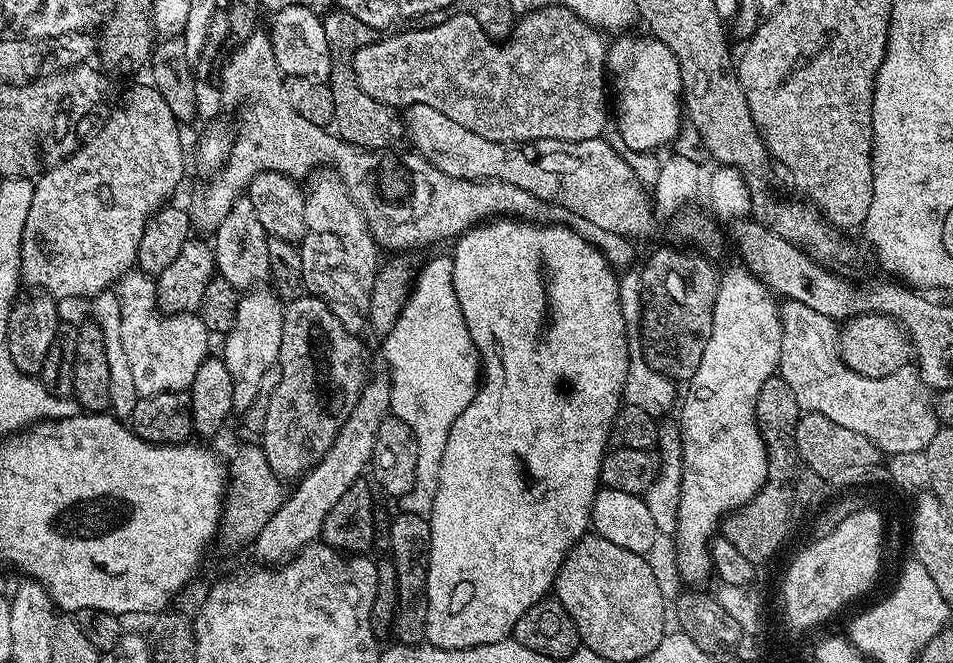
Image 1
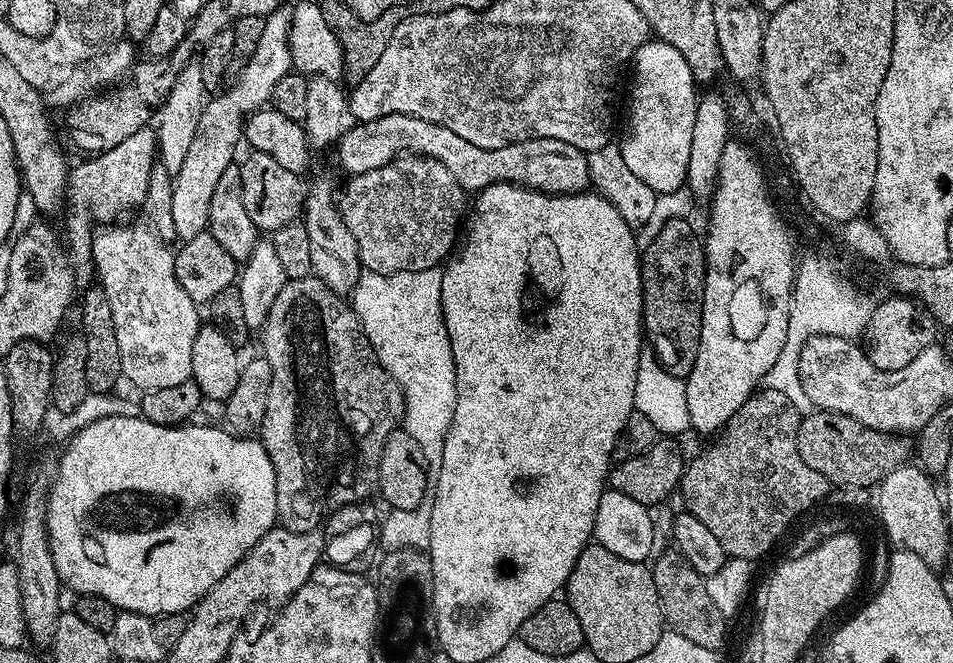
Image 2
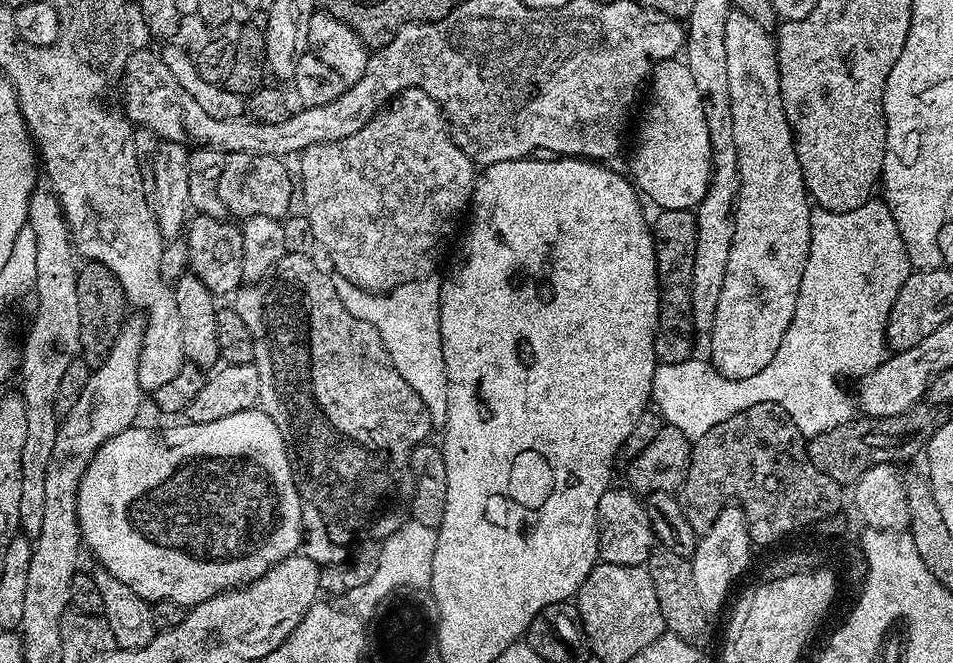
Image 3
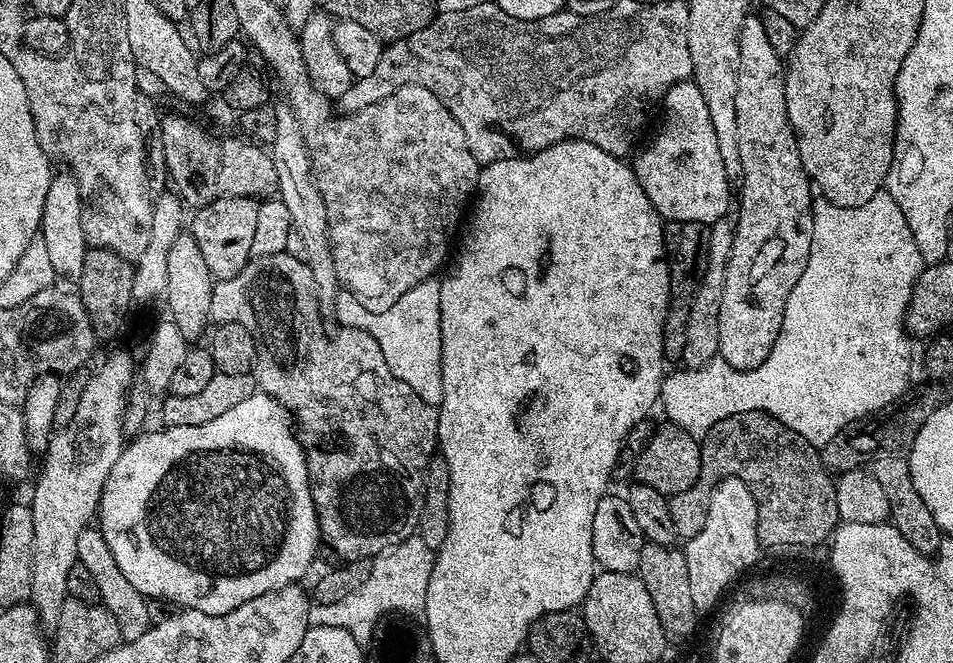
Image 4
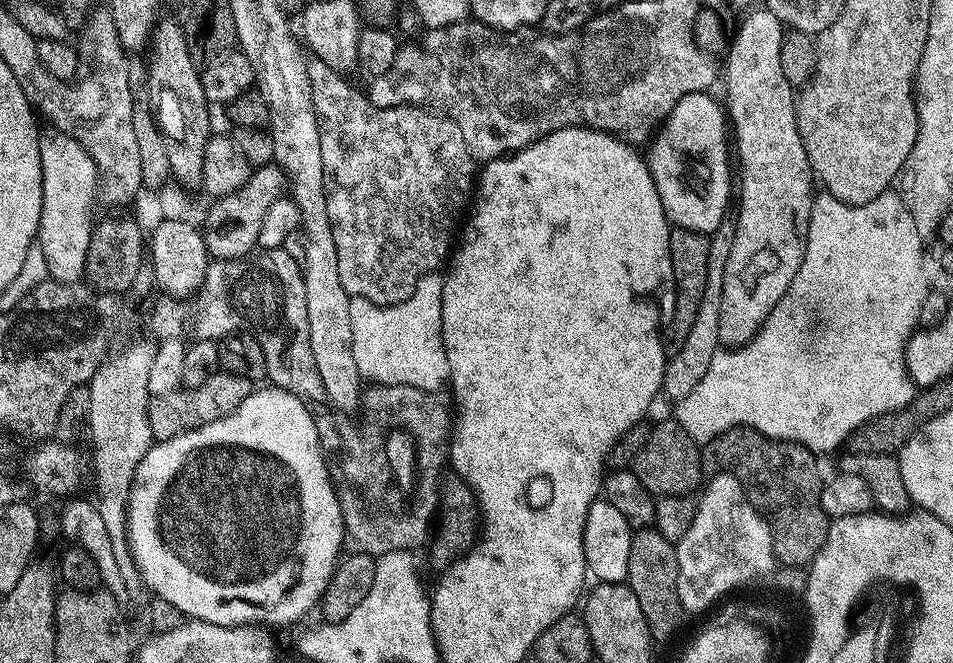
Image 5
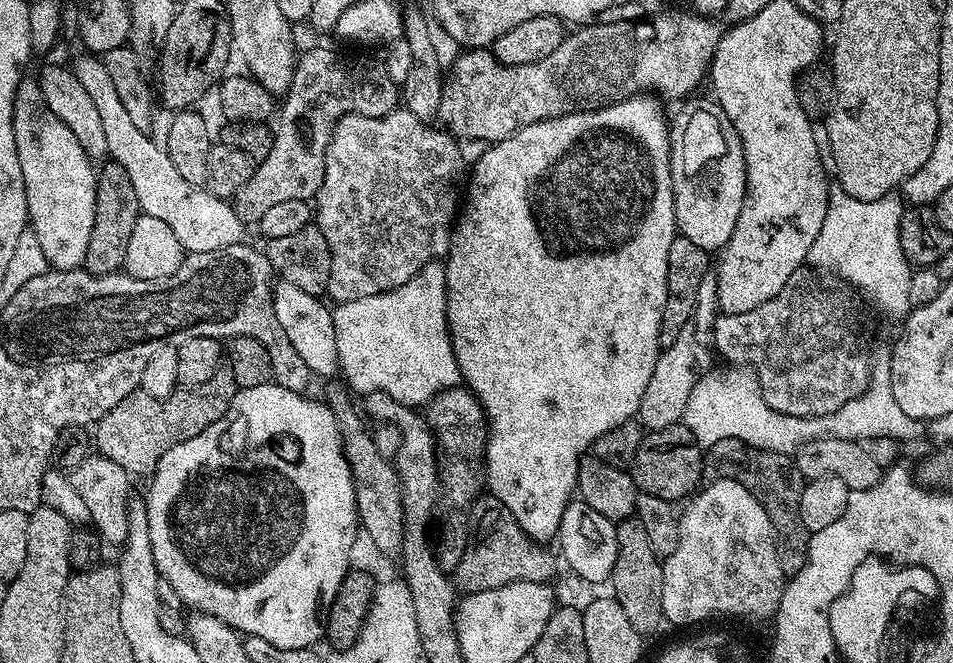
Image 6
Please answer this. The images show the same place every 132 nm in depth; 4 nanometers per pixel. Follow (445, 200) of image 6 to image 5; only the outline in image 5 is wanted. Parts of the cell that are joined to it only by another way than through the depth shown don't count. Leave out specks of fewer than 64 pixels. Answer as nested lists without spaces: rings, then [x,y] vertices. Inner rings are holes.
[[[315,58],[309,59],[308,73],[310,74],[310,94],[314,98],[316,121],[320,127],[324,194],[326,196],[326,206],[328,207],[328,218],[332,227],[334,246],[338,256],[338,278],[342,280],[342,286],[348,292],[349,297],[357,296],[363,300],[369,300],[372,304],[381,306],[399,304],[401,300],[405,300],[411,294],[419,280],[437,271],[449,259],[450,253],[453,251],[454,237],[457,235],[458,225],[469,207],[470,197],[474,192],[474,168],[472,172],[474,161],[470,150],[466,146],[466,138],[462,138],[462,130],[458,130],[458,126],[453,120],[448,119],[443,114],[437,114],[427,107],[410,104],[394,106],[393,108],[374,106],[374,102],[369,100],[361,89],[359,92],[350,81],[344,80],[348,78],[345,78],[339,72],[335,72],[330,66],[326,66],[326,62]]]

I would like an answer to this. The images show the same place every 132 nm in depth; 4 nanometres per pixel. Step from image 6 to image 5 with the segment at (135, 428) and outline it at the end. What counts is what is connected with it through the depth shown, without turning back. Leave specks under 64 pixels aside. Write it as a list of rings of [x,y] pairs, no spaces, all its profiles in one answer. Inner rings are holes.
[[[215,372],[202,386],[185,388],[181,386],[170,394],[153,396],[148,401],[148,422],[152,431],[153,441],[159,442],[178,438],[178,434],[186,434],[190,430],[198,430],[210,422],[218,422],[218,418],[226,418],[254,391],[253,381],[242,378],[233,372]]]

